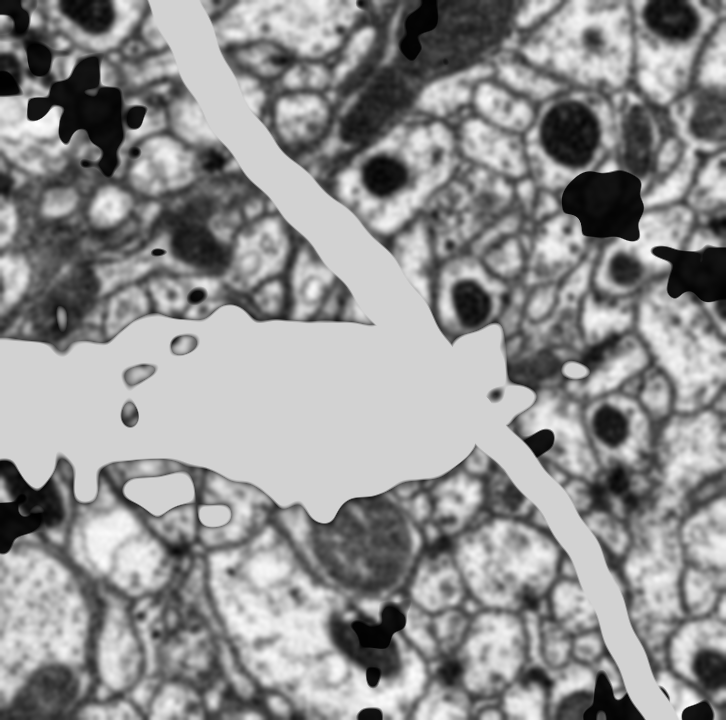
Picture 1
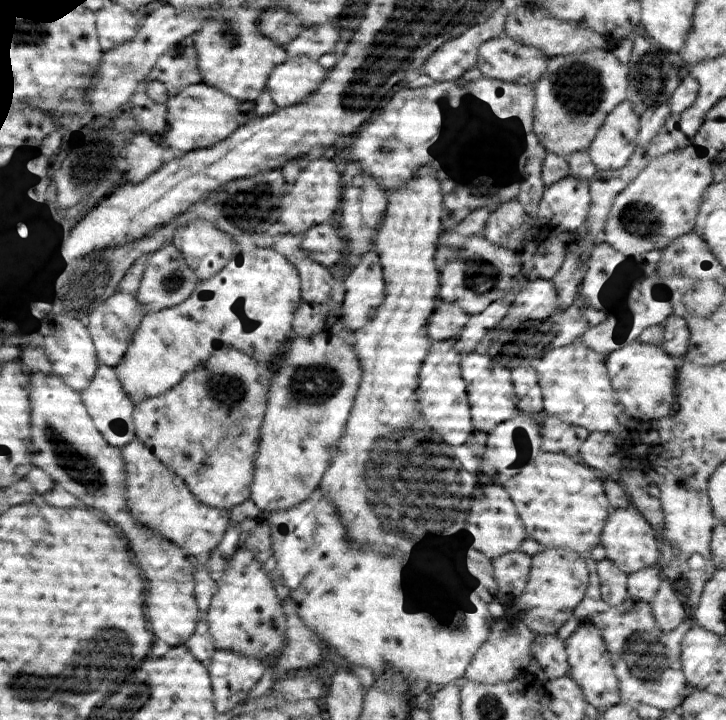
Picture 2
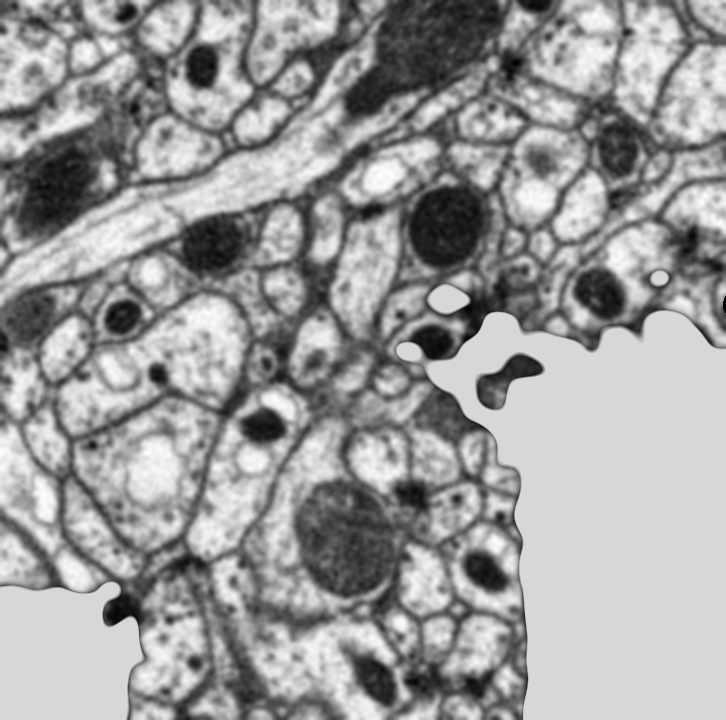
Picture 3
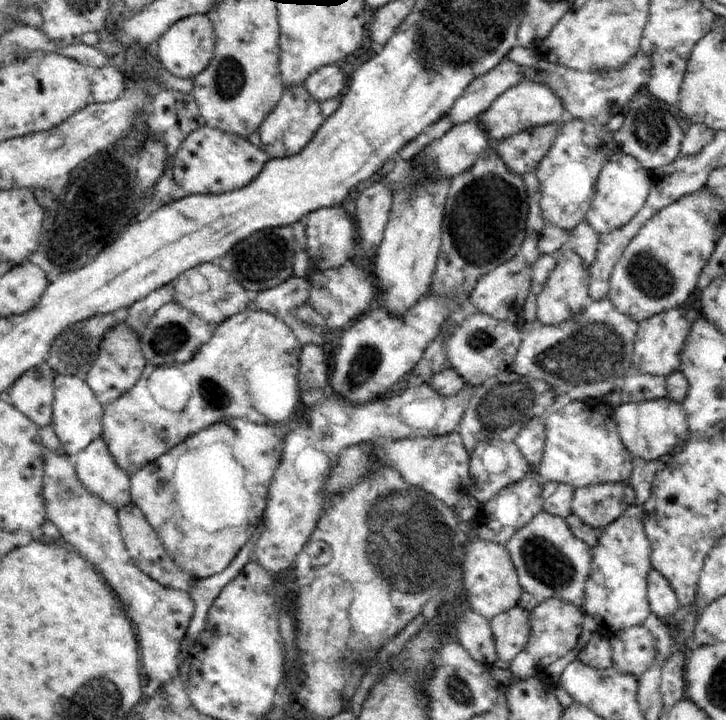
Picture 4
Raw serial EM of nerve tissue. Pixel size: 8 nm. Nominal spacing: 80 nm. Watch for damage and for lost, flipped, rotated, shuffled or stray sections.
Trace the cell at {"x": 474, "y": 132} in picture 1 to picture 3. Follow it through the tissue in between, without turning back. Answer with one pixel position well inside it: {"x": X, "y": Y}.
{"x": 481, "y": 164}

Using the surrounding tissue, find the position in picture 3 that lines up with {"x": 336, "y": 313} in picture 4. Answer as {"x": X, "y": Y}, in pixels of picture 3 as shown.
{"x": 292, "y": 306}

